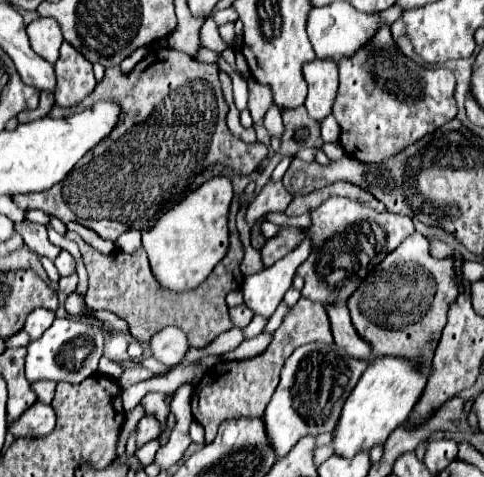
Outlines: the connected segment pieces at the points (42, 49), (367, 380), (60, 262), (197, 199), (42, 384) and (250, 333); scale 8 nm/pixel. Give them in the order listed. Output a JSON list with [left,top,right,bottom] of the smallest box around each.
[[27,18,63,64],[335,356,427,458],[55,250,75,276],[143,176,233,292],[33,380,55,404],[243,316,267,338]]

